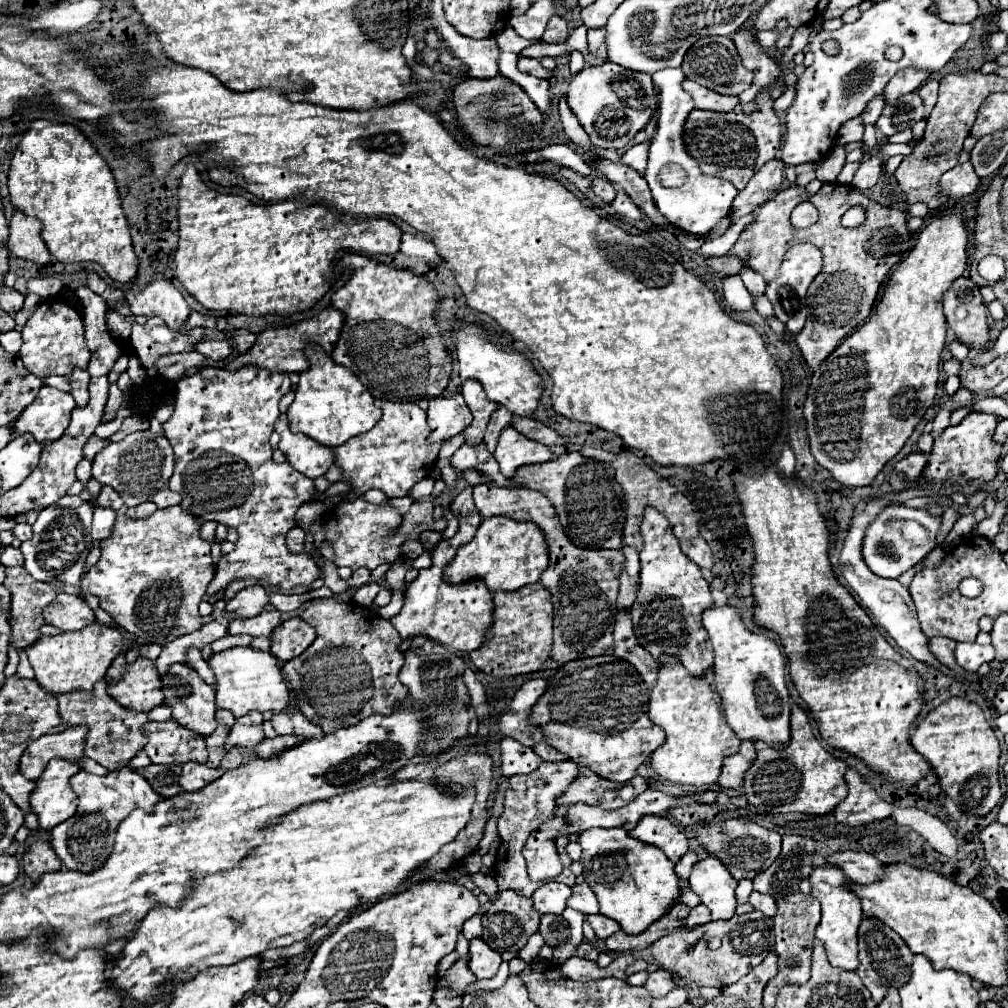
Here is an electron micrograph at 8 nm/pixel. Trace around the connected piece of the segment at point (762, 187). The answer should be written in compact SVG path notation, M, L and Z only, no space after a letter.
M773 158L769 160L745 186L745 190L741 190L735 200L733 200L733 208L731 208L731 220L737 220L745 214L753 214L761 204L765 204L779 188L779 184L783 182L783 160Z

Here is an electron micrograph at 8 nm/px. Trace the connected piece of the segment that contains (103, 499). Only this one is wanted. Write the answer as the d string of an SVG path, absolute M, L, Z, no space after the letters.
M101 486L101 492L97 494L97 498L93 500L93 506L99 506L99 508L113 508L113 510L119 510L123 506L123 500L121 496L109 488L109 486Z

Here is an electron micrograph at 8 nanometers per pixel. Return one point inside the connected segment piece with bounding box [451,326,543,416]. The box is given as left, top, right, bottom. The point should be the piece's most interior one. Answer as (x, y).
(508, 379)

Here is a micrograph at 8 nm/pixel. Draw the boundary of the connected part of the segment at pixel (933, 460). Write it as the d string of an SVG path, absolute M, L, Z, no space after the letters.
M971 412L965 420L955 426L949 426L941 436L935 438L933 450L929 454L929 462L923 470L925 480L939 486L953 486L953 484L967 484L973 480L991 482L999 474L999 460L1001 460L1001 444L993 440L993 432L997 426L997 418L993 414Z

